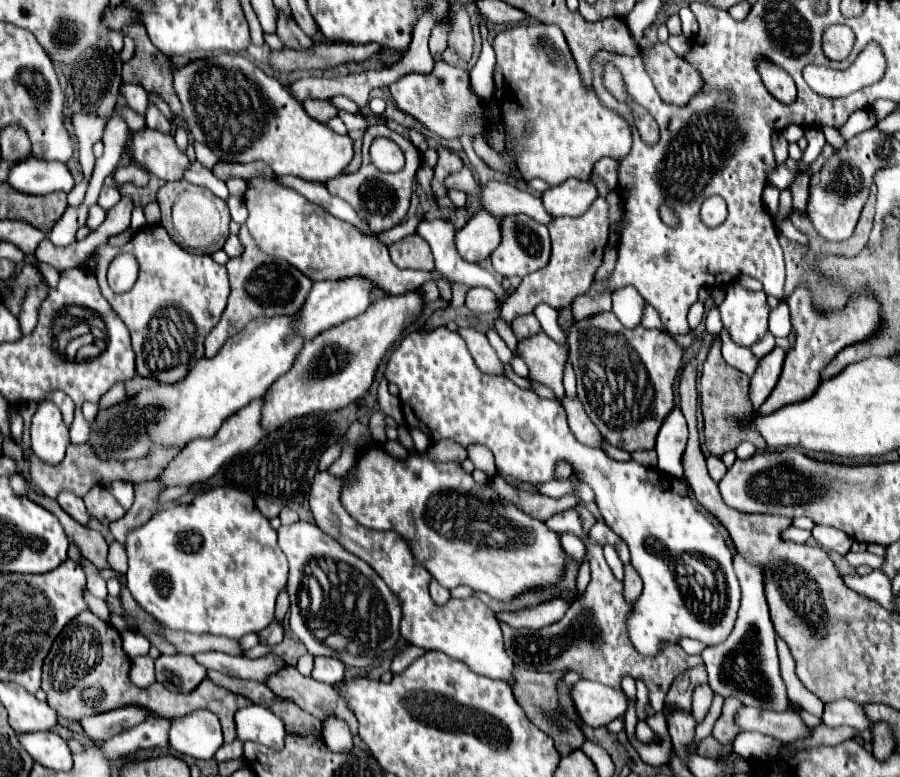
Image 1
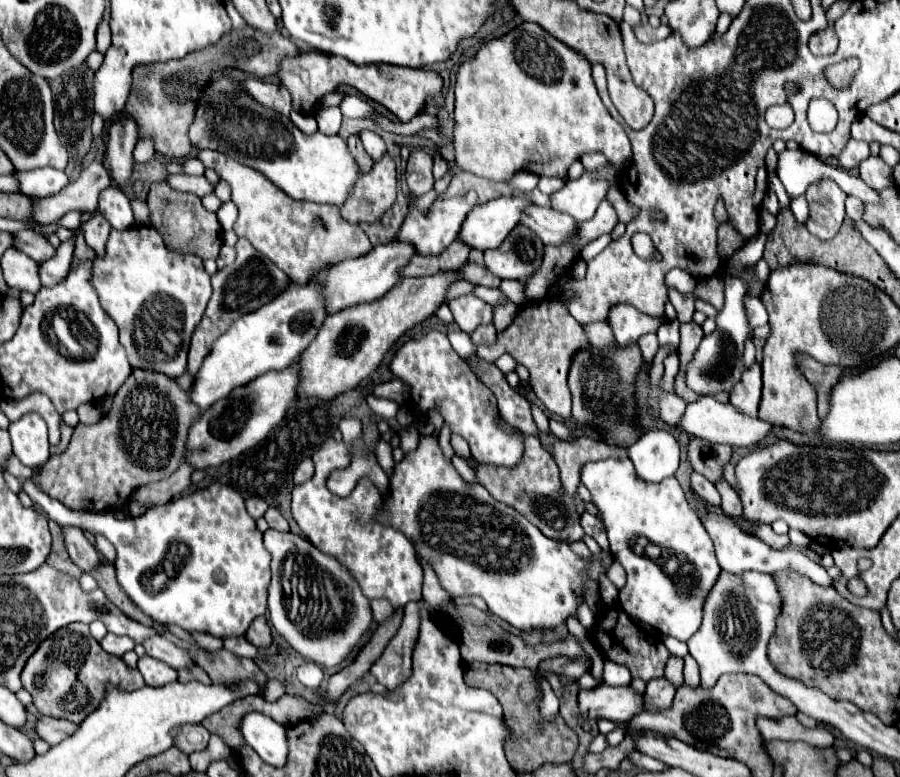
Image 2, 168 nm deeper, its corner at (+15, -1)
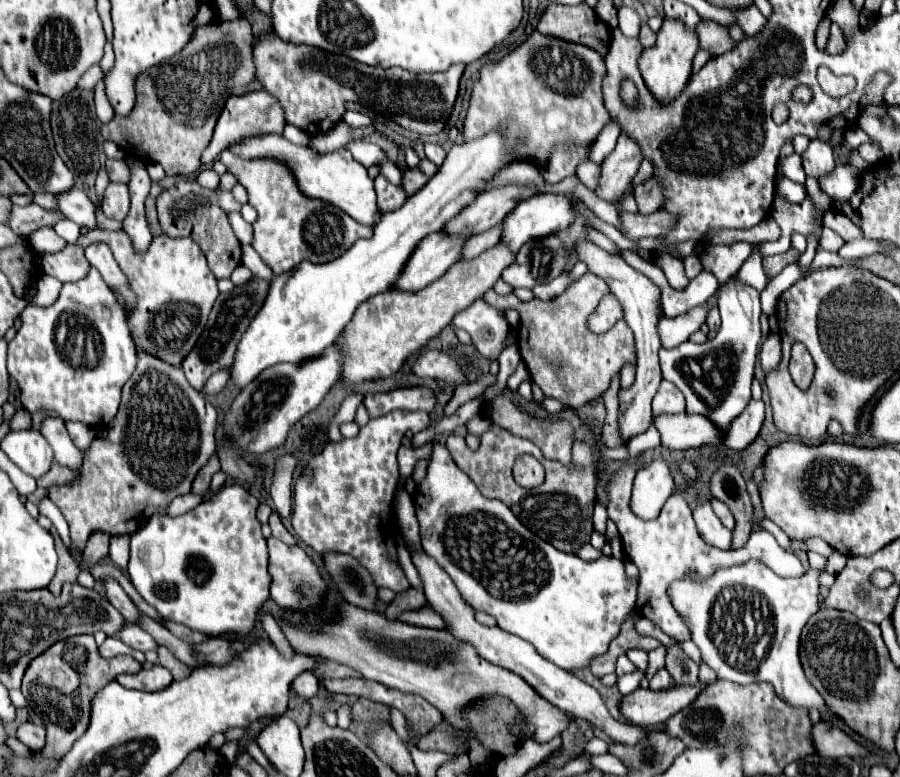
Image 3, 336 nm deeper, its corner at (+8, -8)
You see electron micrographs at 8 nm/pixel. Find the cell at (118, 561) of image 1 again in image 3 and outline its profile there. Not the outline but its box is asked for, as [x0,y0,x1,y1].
[110,535,128,571]

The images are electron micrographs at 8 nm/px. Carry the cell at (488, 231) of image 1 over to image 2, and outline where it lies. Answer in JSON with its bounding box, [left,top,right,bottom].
[459,196,531,250]

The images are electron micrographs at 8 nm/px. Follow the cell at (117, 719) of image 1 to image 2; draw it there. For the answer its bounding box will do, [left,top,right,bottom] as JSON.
[35,716,77,746]

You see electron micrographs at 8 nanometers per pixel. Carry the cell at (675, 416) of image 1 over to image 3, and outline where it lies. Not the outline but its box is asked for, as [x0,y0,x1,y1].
[632,459,674,519]

